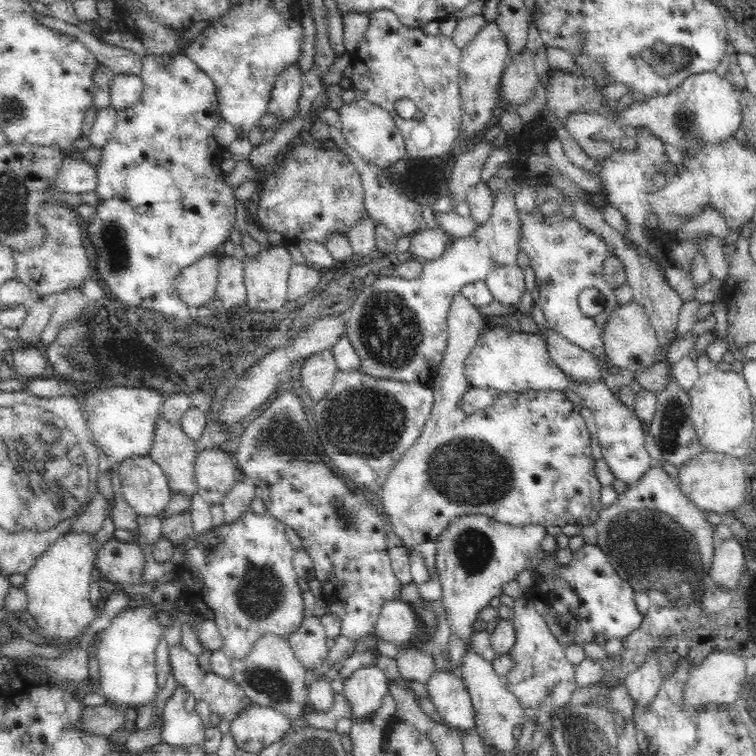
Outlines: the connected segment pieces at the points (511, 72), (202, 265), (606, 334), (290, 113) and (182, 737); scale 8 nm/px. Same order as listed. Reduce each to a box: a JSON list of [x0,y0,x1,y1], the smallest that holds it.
[[501,48,538,106],[173,255,219,310],[601,301,659,372],[267,64,302,122],[161,686,206,750]]

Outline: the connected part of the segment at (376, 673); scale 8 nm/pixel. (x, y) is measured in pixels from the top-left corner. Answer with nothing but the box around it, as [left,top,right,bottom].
[341,664,389,722]

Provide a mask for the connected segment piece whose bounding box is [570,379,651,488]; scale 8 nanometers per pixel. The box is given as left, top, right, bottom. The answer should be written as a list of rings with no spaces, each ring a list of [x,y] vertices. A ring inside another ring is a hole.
[[[570,380],[571,388],[580,396],[594,416],[598,439],[602,446],[602,456],[610,467],[614,477],[624,482],[628,488],[636,484],[637,480],[651,468],[651,458],[646,451],[643,424],[638,419],[635,409],[623,404],[606,385],[606,381],[578,381]]]

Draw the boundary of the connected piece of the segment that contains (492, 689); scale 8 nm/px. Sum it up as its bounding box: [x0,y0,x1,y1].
[458,651,524,754]

